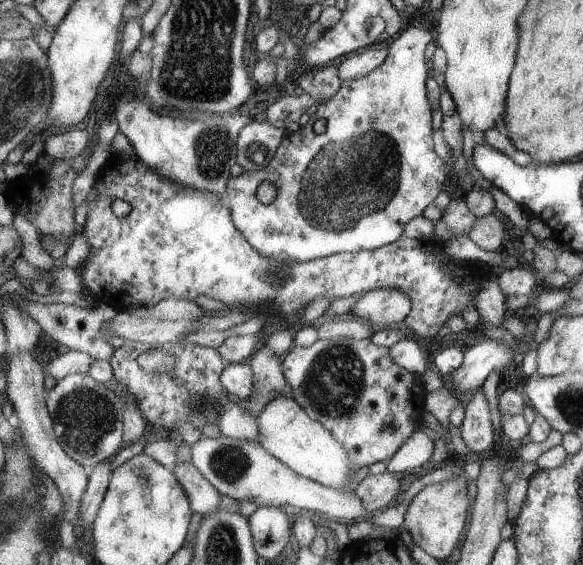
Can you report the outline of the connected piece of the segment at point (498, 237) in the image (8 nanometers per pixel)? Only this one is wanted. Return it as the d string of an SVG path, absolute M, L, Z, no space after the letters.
M494 212L479 217L469 233L469 239L481 249L495 252L507 239L504 223L494 215Z

